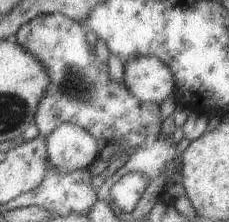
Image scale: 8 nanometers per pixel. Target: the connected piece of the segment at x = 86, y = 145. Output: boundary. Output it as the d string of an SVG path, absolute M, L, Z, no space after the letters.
M62 123L50 137L49 164L70 175L80 169L89 169L100 158L101 143L88 129L74 123Z

